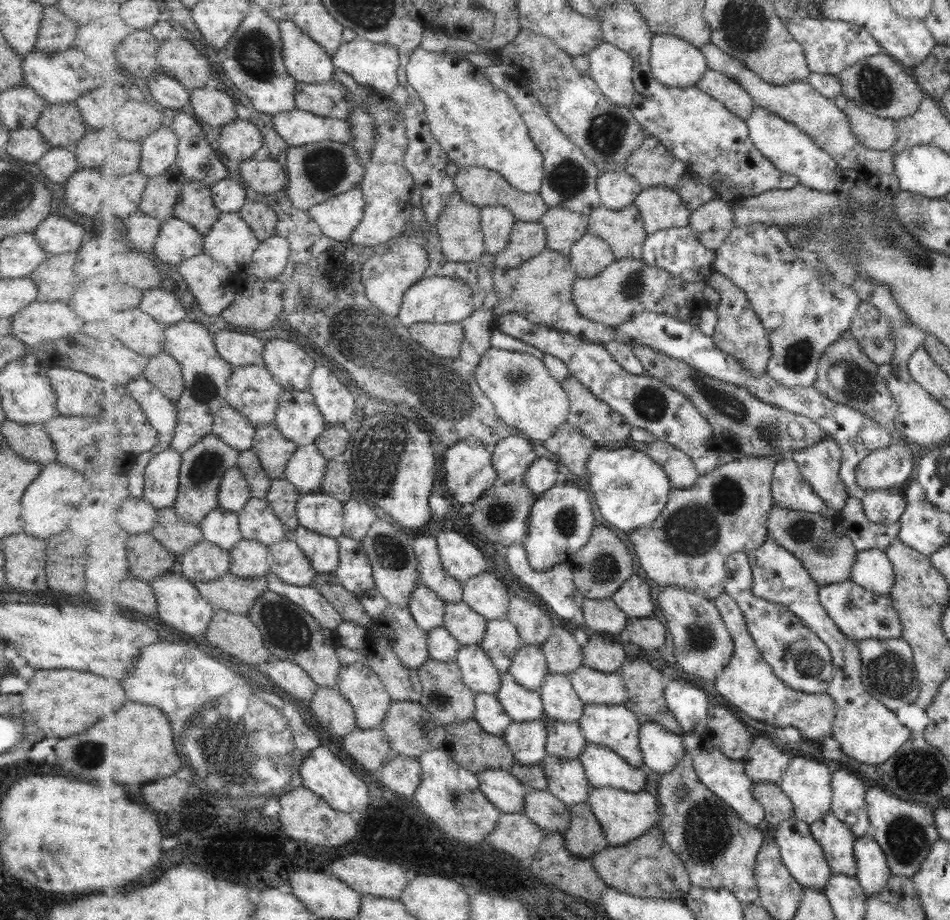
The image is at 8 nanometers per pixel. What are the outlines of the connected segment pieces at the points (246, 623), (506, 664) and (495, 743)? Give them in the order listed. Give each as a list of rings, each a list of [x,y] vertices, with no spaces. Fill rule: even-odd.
[[[216,608],[204,638],[213,642],[217,648],[229,652],[229,656],[249,664],[264,667],[263,662],[268,663],[273,659],[270,647],[267,648],[263,640],[262,631],[248,615]]]
[[[507,619],[489,620],[486,637],[481,645],[500,672],[505,672],[510,669],[518,650],[525,644],[518,627]]]
[[[467,719],[465,721],[454,723],[446,727],[445,740],[443,748],[450,752],[451,757],[465,769],[475,773],[490,769],[500,769],[511,771],[511,768],[517,762],[514,758],[514,752],[511,751],[504,736],[489,734],[479,725],[477,719]]]

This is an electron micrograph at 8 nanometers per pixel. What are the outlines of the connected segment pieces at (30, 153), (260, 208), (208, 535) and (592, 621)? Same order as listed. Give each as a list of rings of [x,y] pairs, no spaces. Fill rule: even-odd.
[[[34,128],[10,131],[1,156],[11,156],[27,164],[36,164],[41,155],[50,149],[46,140]]]
[[[248,199],[239,212],[258,235],[260,240],[275,236],[278,232],[278,214],[266,202]]]
[[[220,507],[212,510],[199,525],[205,539],[225,550],[233,550],[244,539],[238,513]]]
[[[586,598],[581,614],[584,617],[583,626],[592,629],[595,633],[624,633],[630,622],[628,614],[625,614],[612,598]]]

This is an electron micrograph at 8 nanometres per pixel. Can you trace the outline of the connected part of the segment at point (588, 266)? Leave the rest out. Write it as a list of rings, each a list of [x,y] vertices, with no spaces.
[[[588,232],[574,245],[569,258],[580,278],[594,278],[616,261],[610,244]]]

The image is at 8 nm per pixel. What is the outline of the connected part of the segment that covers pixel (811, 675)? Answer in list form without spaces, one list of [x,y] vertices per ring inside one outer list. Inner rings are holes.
[[[748,553],[730,554],[723,562],[728,578],[726,593],[739,603],[759,652],[773,667],[775,674],[795,690],[807,694],[826,693],[835,673],[830,646],[790,607],[754,593],[754,570]]]

